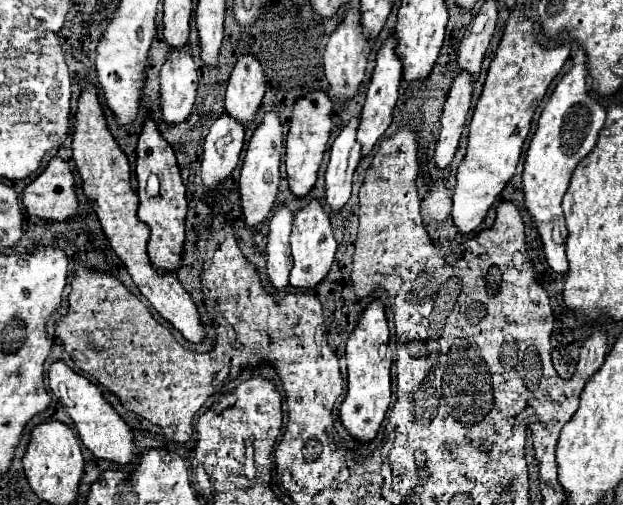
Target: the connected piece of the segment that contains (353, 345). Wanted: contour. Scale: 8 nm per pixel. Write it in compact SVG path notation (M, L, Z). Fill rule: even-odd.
M372 300L360 314L356 328L352 330L346 342L346 360L348 360L348 392L340 406L340 420L350 430L350 434L362 442L368 442L376 436L386 410L390 406L390 364L392 350L388 346L390 330L388 318L382 300Z

